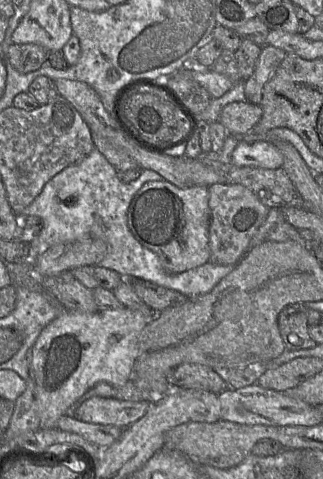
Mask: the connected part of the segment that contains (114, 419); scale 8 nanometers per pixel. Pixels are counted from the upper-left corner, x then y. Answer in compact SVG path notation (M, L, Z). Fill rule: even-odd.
M93 396L78 407L74 417L87 423L114 425L124 429L142 418L149 405L150 401L132 402Z

